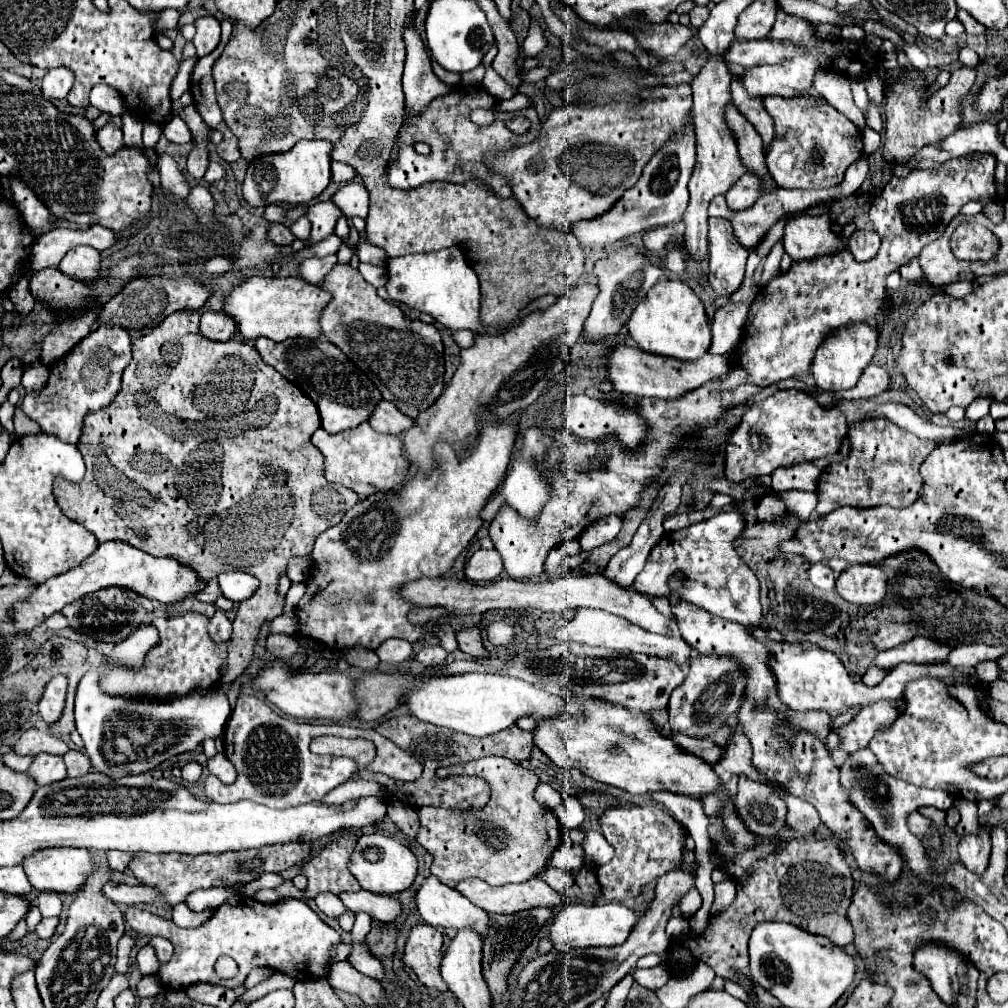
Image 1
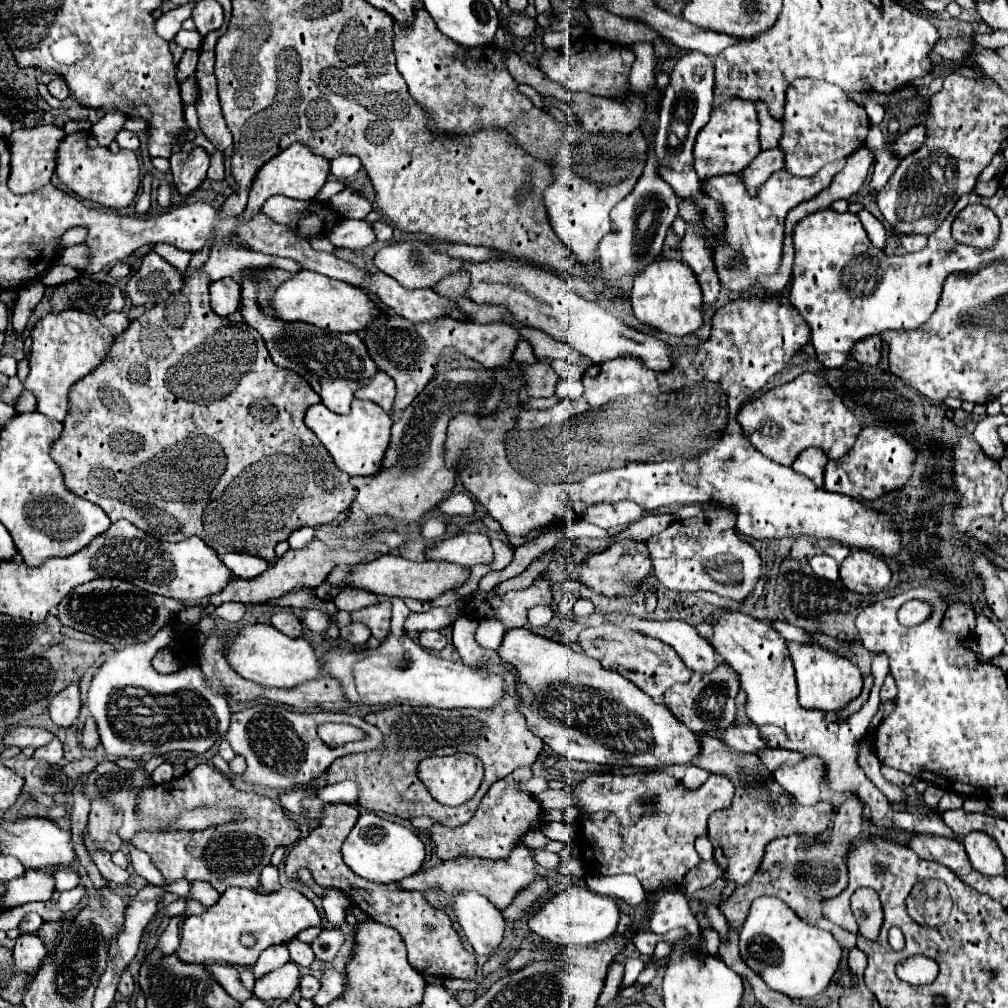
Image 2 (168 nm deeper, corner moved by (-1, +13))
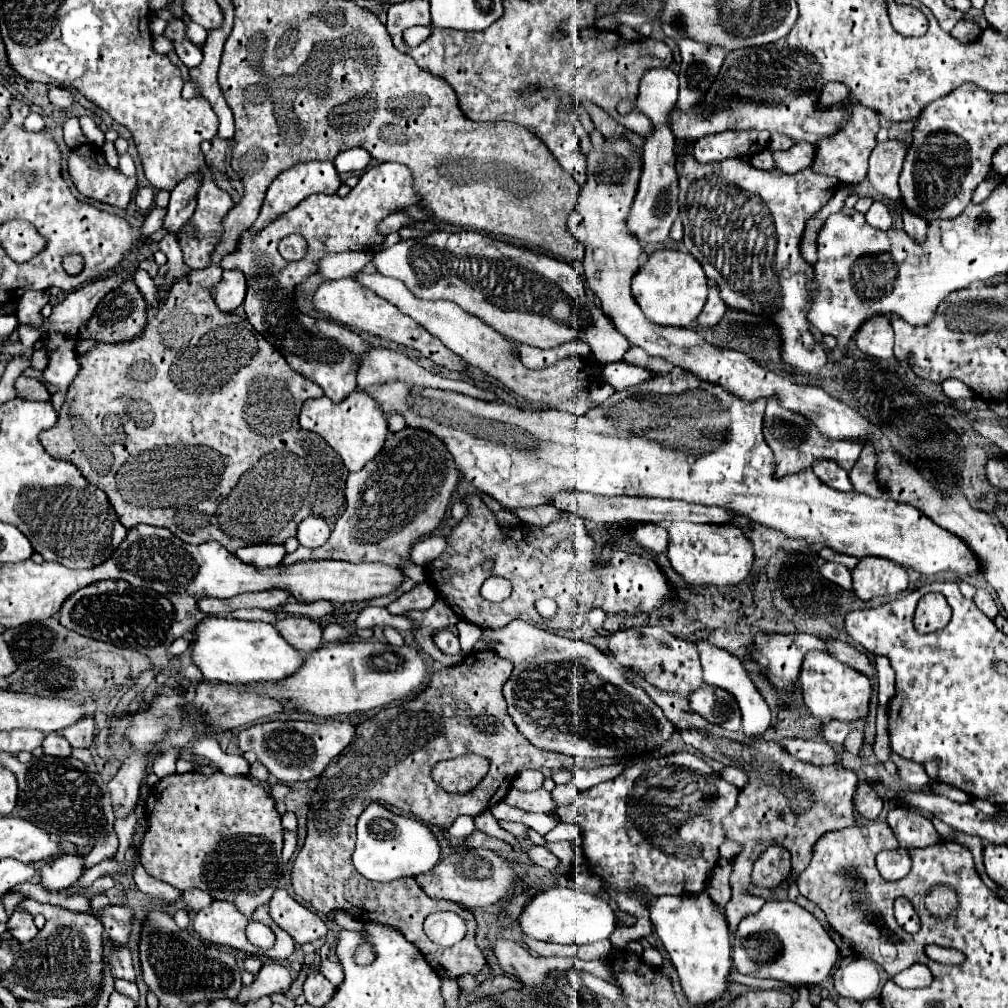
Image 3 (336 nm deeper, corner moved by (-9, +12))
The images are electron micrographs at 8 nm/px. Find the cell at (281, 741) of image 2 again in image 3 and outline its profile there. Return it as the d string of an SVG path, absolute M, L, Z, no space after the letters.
M271 720L253 724L239 732L239 750L255 752L271 776L279 782L307 782L321 776L321 772L337 758L353 740L355 724L339 720Z

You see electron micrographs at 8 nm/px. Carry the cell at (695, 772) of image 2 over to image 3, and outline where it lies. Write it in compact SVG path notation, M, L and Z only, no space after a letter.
M725 768L719 772L719 776L731 784L735 784L737 788L741 788L745 784L745 774L739 768Z

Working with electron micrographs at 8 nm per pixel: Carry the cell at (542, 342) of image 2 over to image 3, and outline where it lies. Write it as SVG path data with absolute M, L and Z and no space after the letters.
M615 362L615 364L601 366L601 376L603 376L603 382L609 382L613 388L623 390L623 388L635 386L635 384L651 378L651 372L639 370L625 362Z

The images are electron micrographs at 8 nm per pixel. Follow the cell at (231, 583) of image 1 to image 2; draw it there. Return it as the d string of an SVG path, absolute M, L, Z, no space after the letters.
M227 553L223 555L223 563L241 579L253 579L269 567L269 563L263 557L249 553Z

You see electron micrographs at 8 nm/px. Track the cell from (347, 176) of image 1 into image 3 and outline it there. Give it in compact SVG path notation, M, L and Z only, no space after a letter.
M351 148L341 152L333 164L341 174L345 174L345 172L363 172L369 162L371 162L371 156L367 150Z

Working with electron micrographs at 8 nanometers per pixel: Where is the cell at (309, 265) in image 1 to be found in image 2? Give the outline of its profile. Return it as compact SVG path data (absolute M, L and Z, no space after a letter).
M345 219L327 237L335 247L345 249L363 249L377 239L373 223L367 223L365 219Z

